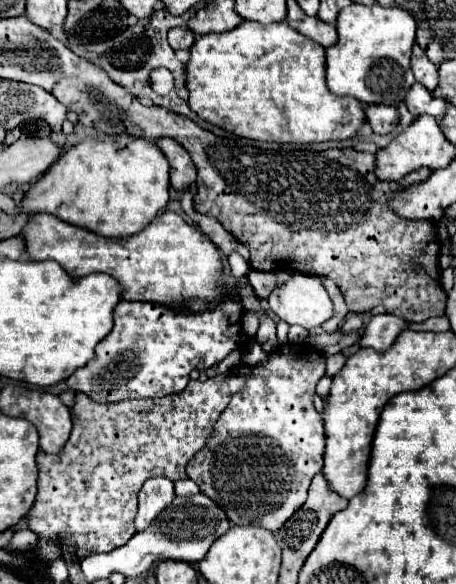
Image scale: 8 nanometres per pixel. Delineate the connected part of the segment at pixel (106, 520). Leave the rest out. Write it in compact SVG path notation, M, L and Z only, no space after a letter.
M218 374L208 380L190 380L182 394L172 394L156 400L126 400L120 404L92 404L88 396L76 394L74 406L74 430L68 444L58 454L38 452L38 496L30 510L28 528L38 536L48 538L70 538L76 542L76 552L112 552L124 546L134 528L138 512L138 492L144 480L152 476L166 476L172 482L186 478L186 464L204 446L210 430L234 396L246 382L246 376Z

